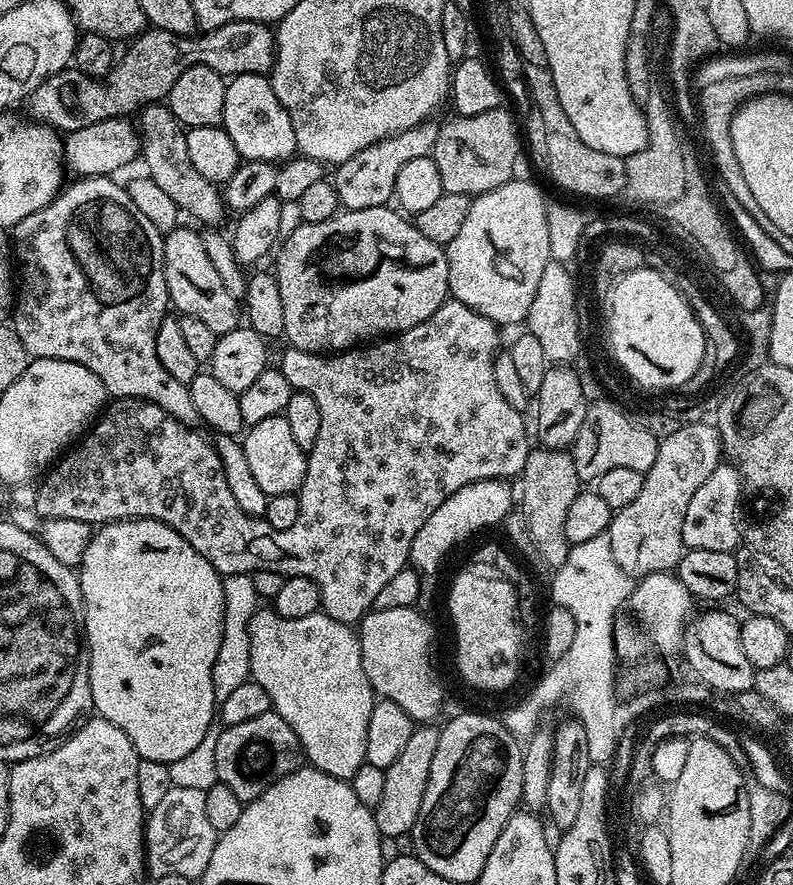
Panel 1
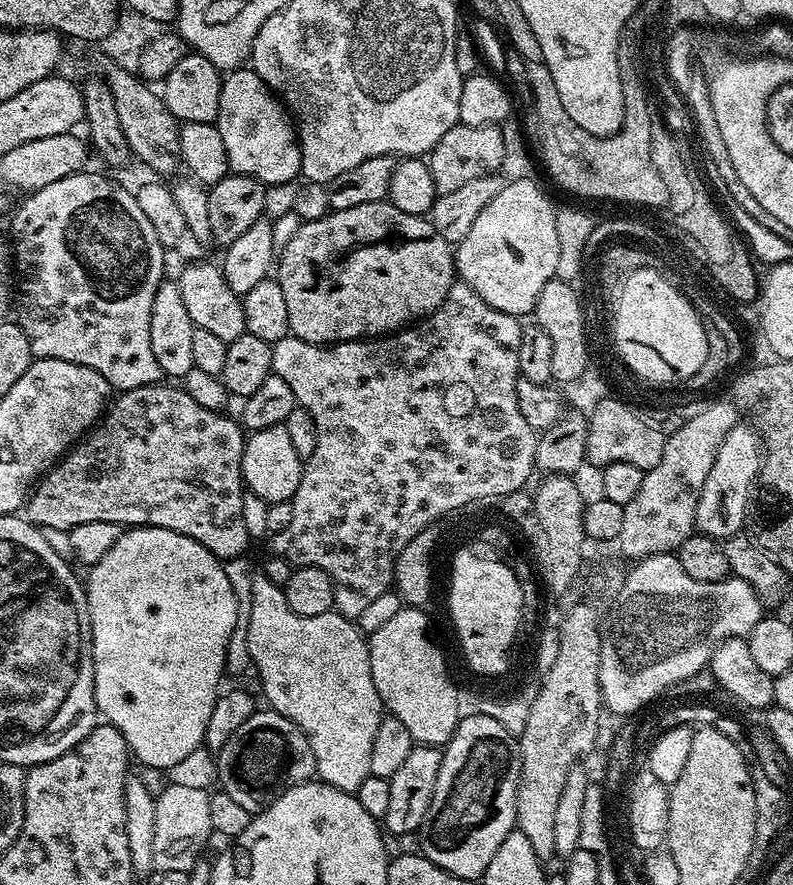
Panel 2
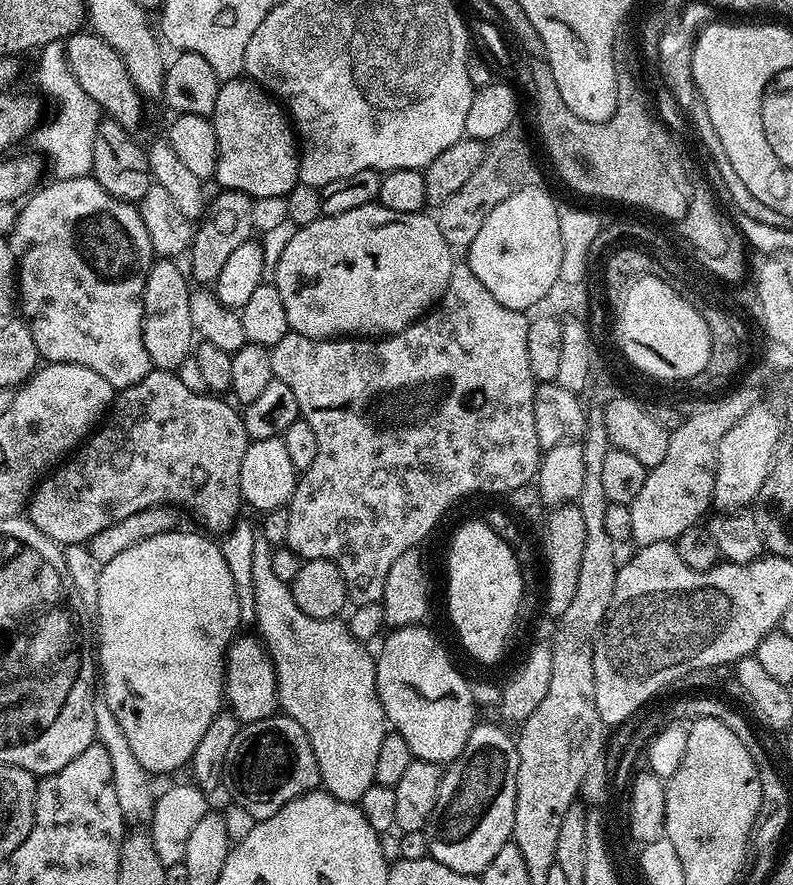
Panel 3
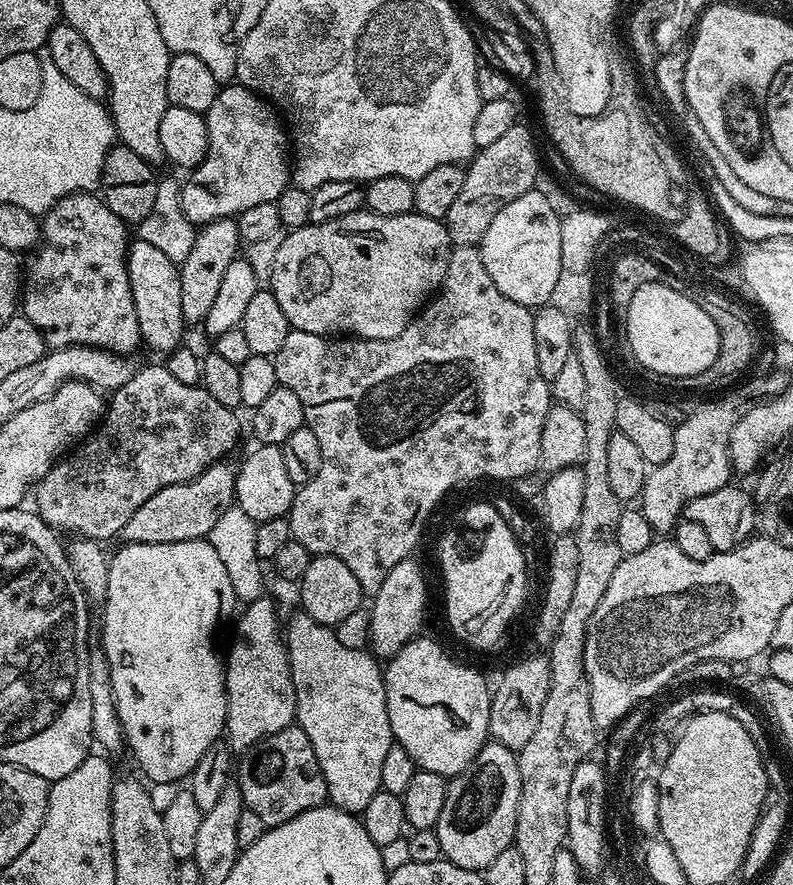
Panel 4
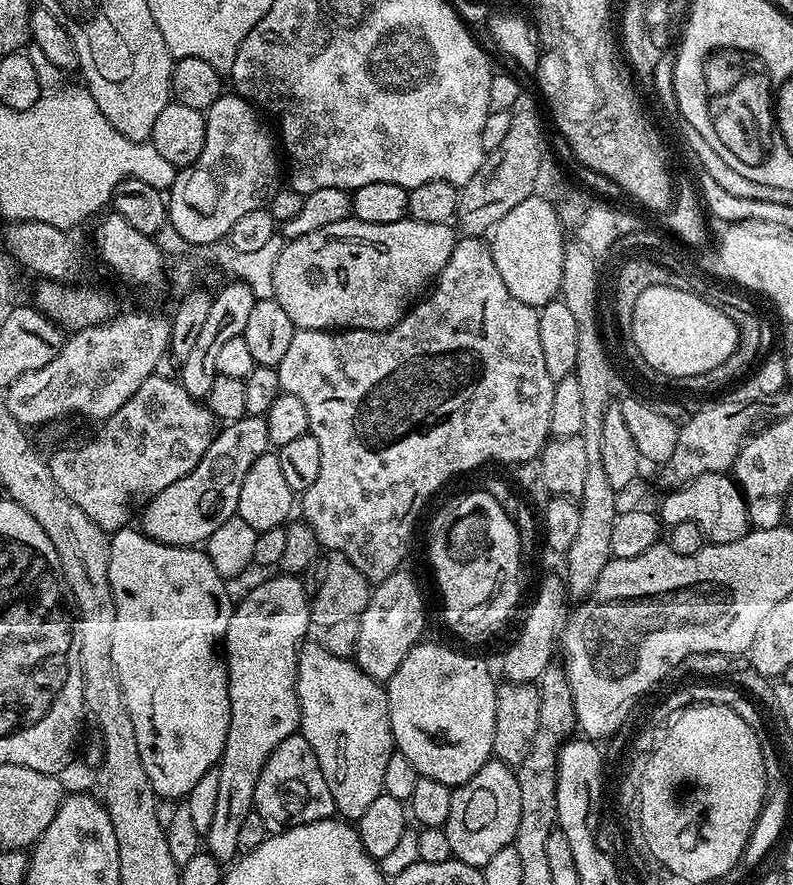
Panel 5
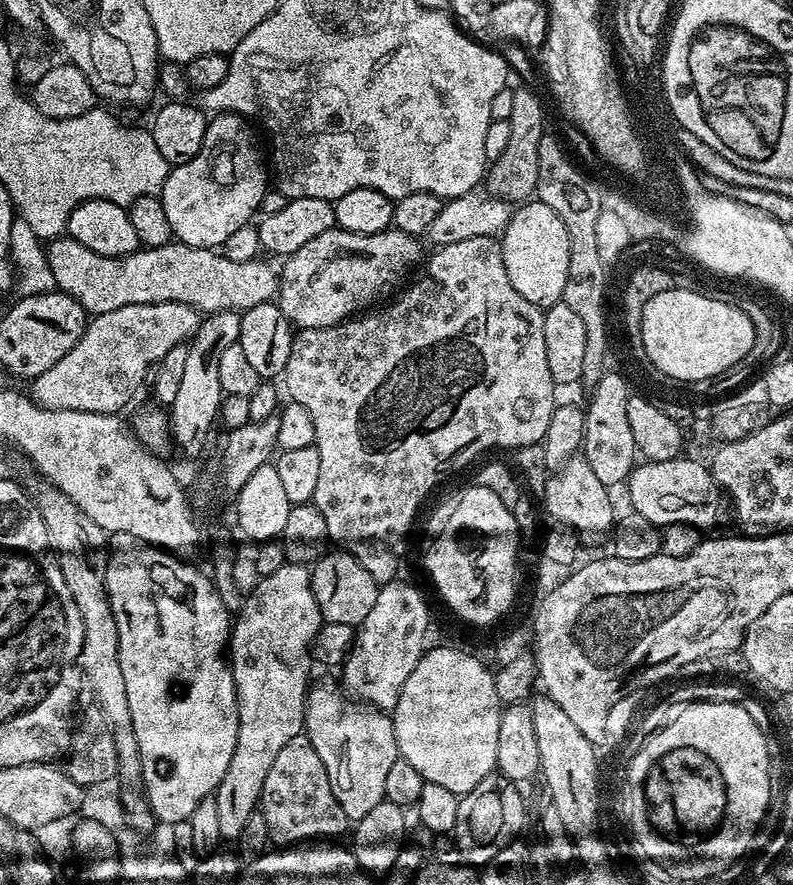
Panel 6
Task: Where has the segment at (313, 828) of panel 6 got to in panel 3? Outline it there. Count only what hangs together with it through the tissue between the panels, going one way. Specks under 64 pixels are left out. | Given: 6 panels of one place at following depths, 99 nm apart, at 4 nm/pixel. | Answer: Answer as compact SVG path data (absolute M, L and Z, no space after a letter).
M283 714L243 725L238 734L234 734L234 742L230 742L230 750L226 754L224 784L232 795L231 799L238 806L246 806L246 810L250 810L258 822L278 814L278 810L294 798L317 791L321 787L320 771L314 758L314 746L310 746L310 738L306 738L306 730L302 730L294 718Z

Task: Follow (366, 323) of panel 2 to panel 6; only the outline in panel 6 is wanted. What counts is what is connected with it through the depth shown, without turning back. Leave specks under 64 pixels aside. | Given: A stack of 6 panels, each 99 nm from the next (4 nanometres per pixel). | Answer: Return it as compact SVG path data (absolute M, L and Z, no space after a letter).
M395 226L378 234L350 234L337 227L326 230L326 234L318 234L318 238L294 250L294 254L283 261L284 269L279 269L278 303L282 314L286 314L288 321L297 329L325 328L371 309L375 305L372 303L391 284L398 283L416 263L421 263L420 243L417 237L398 231Z

